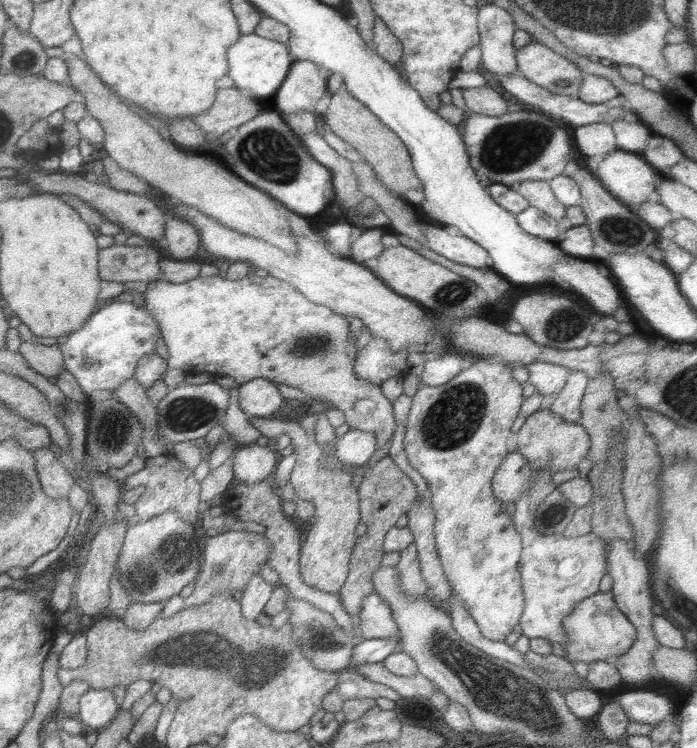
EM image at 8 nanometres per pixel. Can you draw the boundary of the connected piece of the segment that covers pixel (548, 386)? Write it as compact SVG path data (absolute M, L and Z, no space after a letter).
M533 362L525 366L525 370L529 374L529 384L533 384L535 392L541 396L559 394L565 388L569 376L569 370L549 362Z

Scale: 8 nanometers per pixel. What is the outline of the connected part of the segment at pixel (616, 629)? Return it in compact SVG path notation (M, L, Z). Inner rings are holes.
M597 592L585 600L581 600L571 614L567 614L563 618L563 630L567 634L567 642L563 642L563 660L567 662L597 662L597 660L611 660L615 662L615 658L619 658L621 654L625 654L635 638L637 638L637 630L635 626L625 618L625 614L617 608L613 594L605 594L605 592Z

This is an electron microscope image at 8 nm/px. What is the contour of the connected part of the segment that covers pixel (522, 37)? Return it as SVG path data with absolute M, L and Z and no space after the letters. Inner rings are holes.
M517 30L513 34L513 48L517 50L517 74L527 78L529 82L553 92L553 94L563 94L563 96L575 96L579 92L579 86L585 78L585 74L569 60L563 58L561 54L553 54L549 48L541 46L539 42L533 42L533 36L525 30Z

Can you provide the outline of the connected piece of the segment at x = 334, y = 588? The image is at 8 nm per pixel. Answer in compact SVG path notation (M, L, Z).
M249 418L249 424L257 428L263 436L269 440L275 440L283 434L291 438L293 454L297 456L293 472L291 472L291 486L297 494L297 500L307 500L313 504L315 510L315 522L311 524L309 532L305 532L303 544L301 544L301 554L299 554L299 566L301 566L301 578L307 586L317 588L321 592L337 594L341 586L345 584L349 576L349 562L351 562L351 550L357 542L357 536L353 528L361 522L359 514L359 492L351 484L351 466L347 470L331 470L323 464L321 458L333 456L335 458L335 438L327 442L325 446L317 444L315 432L305 432L299 424L287 422L287 420L277 420L277 418Z

